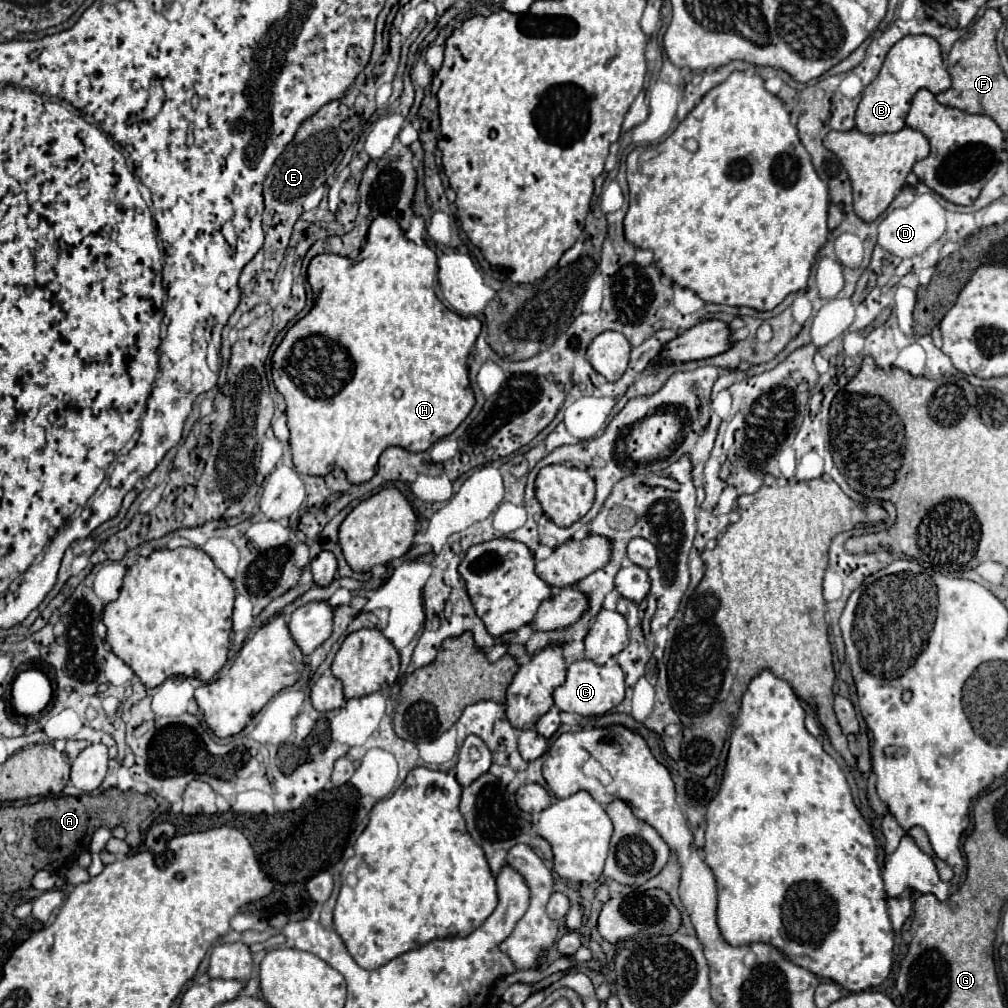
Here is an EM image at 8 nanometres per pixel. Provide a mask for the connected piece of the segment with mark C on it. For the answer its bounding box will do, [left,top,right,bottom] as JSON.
[553,660,625,716]

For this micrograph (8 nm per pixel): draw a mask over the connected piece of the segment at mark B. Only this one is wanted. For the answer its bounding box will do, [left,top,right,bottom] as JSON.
[855,36,951,134]

